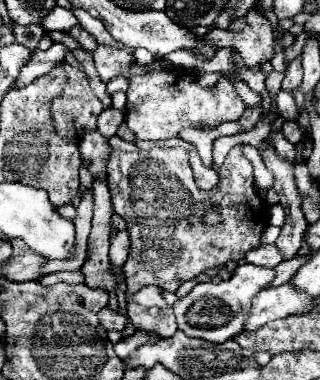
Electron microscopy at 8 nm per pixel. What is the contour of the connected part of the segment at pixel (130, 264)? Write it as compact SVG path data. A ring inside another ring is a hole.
M234 146L224 163L218 170L219 184L212 190L200 190L192 178L192 170L188 164L188 152L184 148L148 148L146 154L142 152L112 152L106 162L108 172L108 188L112 194L112 208L126 220L126 230L130 234L130 254L126 264L122 266L126 274L128 294L138 292L140 288L154 284L162 286L164 290L176 292L176 288L196 278L206 268L216 268L228 260L242 260L250 250L260 246L260 234L268 222L268 208L264 198L258 196L254 188L252 164L242 154L242 146ZM214 204L220 210L222 222L216 226L202 224L202 210L204 206Z

